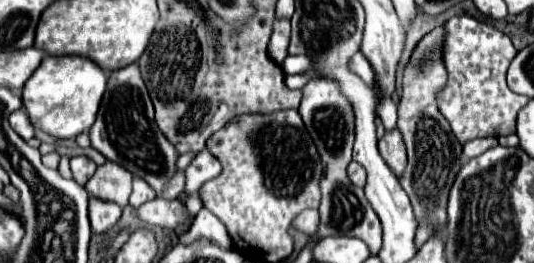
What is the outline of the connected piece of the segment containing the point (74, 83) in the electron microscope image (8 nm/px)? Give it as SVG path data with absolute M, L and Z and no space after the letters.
M45 55L43 63L23 87L23 107L35 129L59 139L75 139L95 123L101 97L107 87L107 73L91 59L79 55Z

